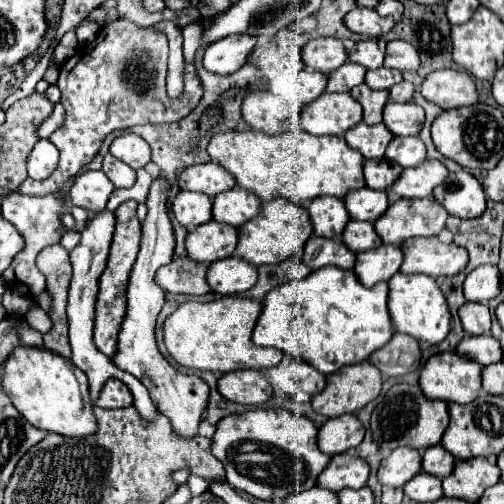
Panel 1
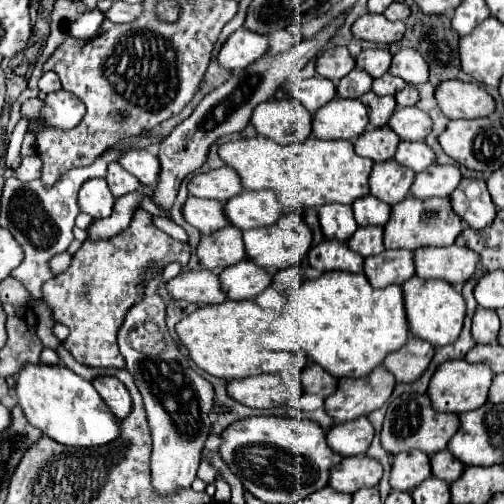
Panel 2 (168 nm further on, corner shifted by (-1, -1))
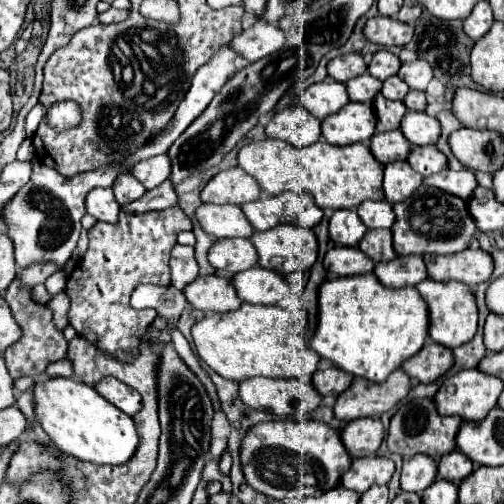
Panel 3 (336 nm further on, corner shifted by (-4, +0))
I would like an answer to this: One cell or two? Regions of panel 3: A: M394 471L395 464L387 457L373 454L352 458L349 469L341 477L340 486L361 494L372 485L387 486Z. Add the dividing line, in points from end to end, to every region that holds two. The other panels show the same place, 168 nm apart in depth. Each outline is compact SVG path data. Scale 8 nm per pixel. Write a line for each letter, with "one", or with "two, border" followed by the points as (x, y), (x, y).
A: one

